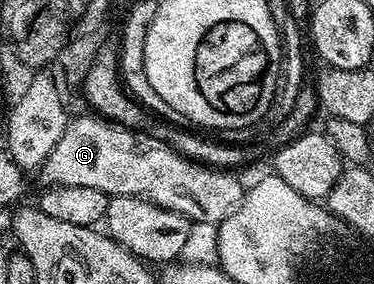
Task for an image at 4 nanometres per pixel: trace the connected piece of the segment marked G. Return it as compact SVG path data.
M98 115L91 117L72 116L67 122L60 142L52 149L52 153L44 159L41 173L47 180L48 186L64 185L65 187L97 187L97 191L112 197L143 197L155 205L165 207L174 213L180 213L188 221L204 221L218 226L225 218L243 202L245 185L235 178L234 172L225 169L213 169L210 165L201 165L184 157L161 139L153 139L148 133L140 133L137 129L130 129L118 125L116 121Z

